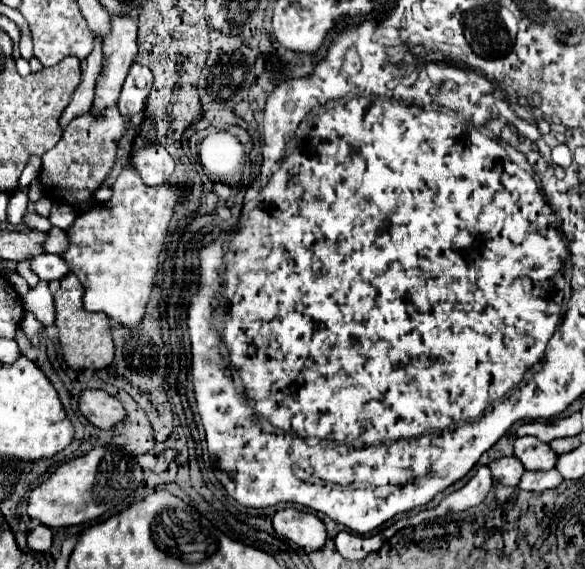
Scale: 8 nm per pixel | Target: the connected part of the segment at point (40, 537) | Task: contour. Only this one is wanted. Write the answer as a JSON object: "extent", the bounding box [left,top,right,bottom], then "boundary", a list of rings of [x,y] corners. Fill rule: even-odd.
{"extent":[27,524,53,552],"boundary":[[[43,524],[35,526],[27,536],[27,544],[35,552],[47,552],[51,548],[51,542],[53,542],[53,532],[49,526],[43,526]]]}

